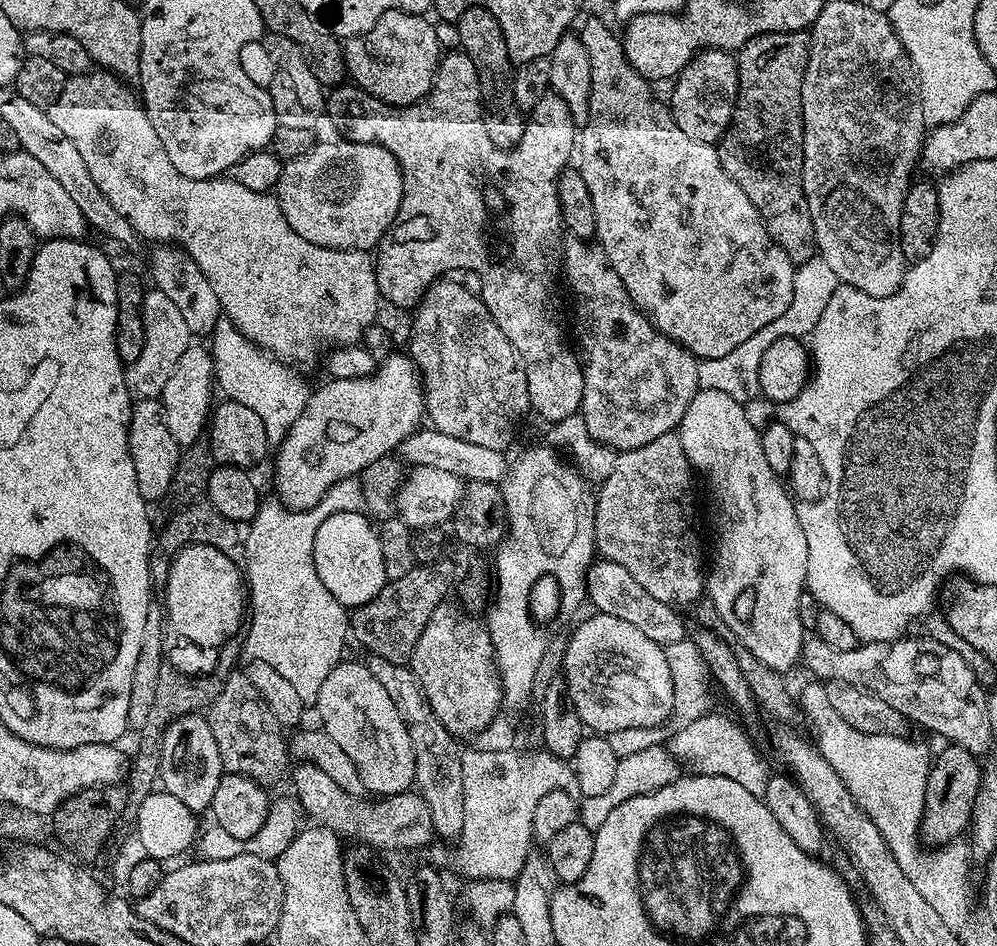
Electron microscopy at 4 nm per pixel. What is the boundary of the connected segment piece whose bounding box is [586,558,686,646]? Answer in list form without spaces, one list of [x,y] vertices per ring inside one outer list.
[[[597,559],[588,570],[587,599],[592,600],[593,609],[602,614],[610,614],[614,618],[622,618],[622,622],[630,622],[630,626],[638,626],[646,638],[667,646],[685,639],[684,620],[677,609],[666,602],[658,602],[651,594],[646,594],[642,586],[638,586],[634,574],[626,570],[626,566],[618,566],[613,560]]]

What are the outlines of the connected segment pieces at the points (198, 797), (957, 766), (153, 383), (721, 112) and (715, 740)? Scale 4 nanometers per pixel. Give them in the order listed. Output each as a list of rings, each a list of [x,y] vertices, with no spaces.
[[[189,714],[175,717],[164,731],[159,751],[158,780],[163,791],[178,798],[195,814],[207,813],[212,807],[218,782],[225,774],[224,763],[218,754],[218,742],[214,742],[214,730],[210,730],[207,715]]]
[[[949,743],[931,757],[926,778],[926,798],[920,819],[920,839],[928,846],[943,846],[961,839],[969,831],[971,811],[978,796],[981,761],[960,744]]]
[[[158,290],[145,291],[140,317],[146,342],[142,346],[142,354],[138,362],[131,365],[130,388],[137,397],[154,400],[163,397],[166,382],[170,382],[170,374],[174,374],[178,362],[182,362],[182,354],[186,354],[194,337],[186,326],[186,321],[182,319],[178,306],[174,306],[174,302],[170,302],[170,298],[166,298],[166,294]]]
[[[706,48],[693,56],[696,57],[681,70],[672,88],[670,111],[674,122],[678,122],[678,130],[682,130],[686,138],[716,146],[732,125],[732,111],[738,94],[736,58],[721,48]]]
[[[713,710],[708,716],[695,718],[688,725],[679,725],[671,733],[666,747],[668,753],[689,773],[730,778],[730,782],[740,783],[745,790],[750,790],[750,794],[763,797],[770,769],[764,765],[764,760],[760,757],[759,750],[752,745],[751,738],[719,710]]]

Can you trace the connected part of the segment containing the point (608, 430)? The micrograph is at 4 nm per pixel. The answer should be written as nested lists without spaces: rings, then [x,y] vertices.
[[[569,239],[562,248],[562,272],[565,277],[568,275],[568,284],[576,295],[576,332],[584,347],[584,389],[579,415],[586,422],[586,430],[607,448],[615,448],[617,453],[646,446],[646,442],[654,442],[654,438],[662,438],[662,434],[676,432],[680,419],[686,414],[686,406],[690,406],[694,394],[701,389],[696,357],[657,332],[655,324],[632,303],[622,278],[612,269],[603,248],[587,239]]]

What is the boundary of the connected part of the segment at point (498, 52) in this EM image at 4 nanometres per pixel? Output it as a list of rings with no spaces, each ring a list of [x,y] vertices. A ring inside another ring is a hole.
[[[470,6],[464,11],[454,28],[460,35],[459,47],[474,62],[480,79],[480,99],[483,105],[486,134],[490,134],[490,142],[502,149],[516,148],[522,142],[522,134],[526,127],[525,113],[521,112],[518,102],[514,102],[514,65],[512,52],[506,46],[506,34],[490,14],[482,6]]]

